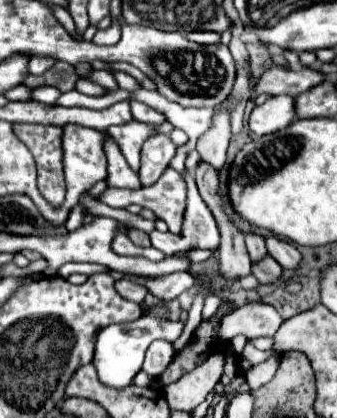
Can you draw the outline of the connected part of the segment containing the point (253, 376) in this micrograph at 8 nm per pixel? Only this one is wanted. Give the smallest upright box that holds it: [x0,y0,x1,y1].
[245,362,279,389]

